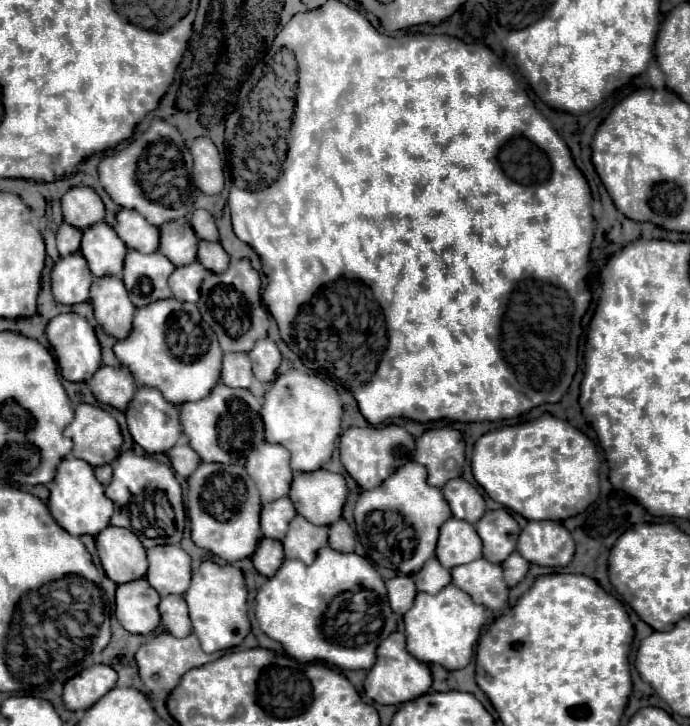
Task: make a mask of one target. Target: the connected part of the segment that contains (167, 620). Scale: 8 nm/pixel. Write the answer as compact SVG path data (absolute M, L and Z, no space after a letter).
M182 595L162 597L160 615L162 615L162 627L174 637L188 637L188 633L192 633L188 605Z

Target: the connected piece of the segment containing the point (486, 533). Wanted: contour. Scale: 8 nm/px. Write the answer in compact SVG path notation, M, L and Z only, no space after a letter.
M496 509L484 513L484 517L476 523L476 533L480 535L484 545L484 559L492 563L502 563L516 547L520 525L506 509Z

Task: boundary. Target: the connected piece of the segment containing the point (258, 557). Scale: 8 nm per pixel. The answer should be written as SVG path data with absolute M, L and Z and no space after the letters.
M262 539L256 553L252 555L252 563L256 571L264 577L272 577L276 569L282 565L282 561L284 561L282 543L276 539Z

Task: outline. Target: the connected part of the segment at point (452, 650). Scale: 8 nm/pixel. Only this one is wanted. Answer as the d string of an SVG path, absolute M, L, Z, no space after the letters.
M446 585L436 595L418 593L414 605L404 613L404 631L408 639L408 651L422 663L438 663L448 671L464 669L474 655L480 629L486 621L484 605L478 605L456 585Z

